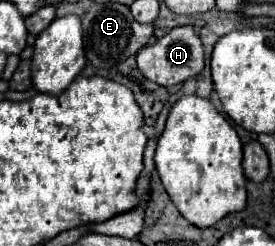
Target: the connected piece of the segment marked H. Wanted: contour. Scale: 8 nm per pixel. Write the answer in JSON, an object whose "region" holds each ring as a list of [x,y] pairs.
{"region":[[[176,26],[166,36],[162,36],[152,46],[144,46],[138,54],[138,70],[152,82],[160,86],[174,86],[192,76],[198,76],[204,70],[204,48],[196,32],[196,26]]]}

